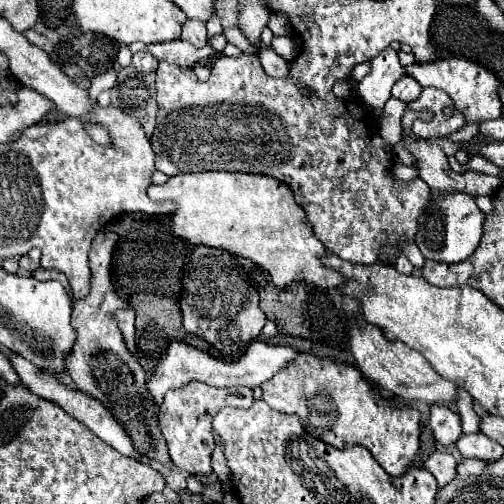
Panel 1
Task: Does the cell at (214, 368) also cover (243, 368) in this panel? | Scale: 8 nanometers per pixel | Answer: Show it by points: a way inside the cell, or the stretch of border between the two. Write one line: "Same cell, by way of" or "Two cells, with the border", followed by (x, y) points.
Same cell, by way of (229, 370)

